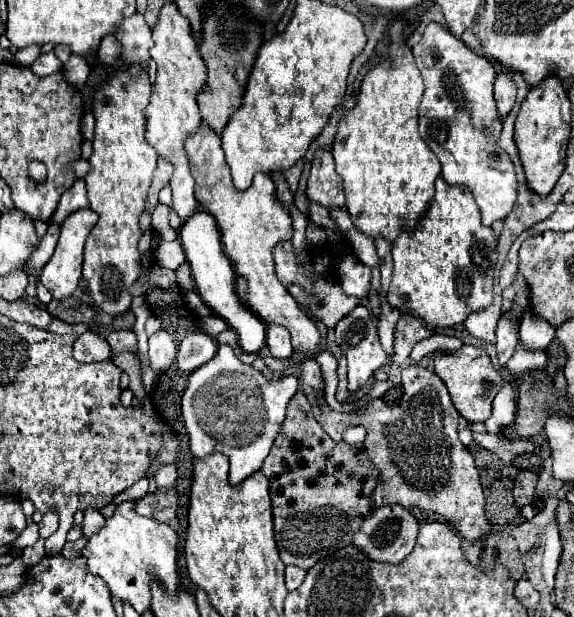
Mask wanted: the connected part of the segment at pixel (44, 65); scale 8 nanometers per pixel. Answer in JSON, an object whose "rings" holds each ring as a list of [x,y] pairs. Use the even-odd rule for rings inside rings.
{"rings":[[[49,51],[49,53],[43,53],[43,55],[37,57],[37,61],[31,65],[31,71],[33,71],[35,75],[43,77],[43,75],[51,75],[51,73],[55,73],[55,71],[61,71],[61,67],[63,67],[61,61],[55,57],[53,51]]]}

